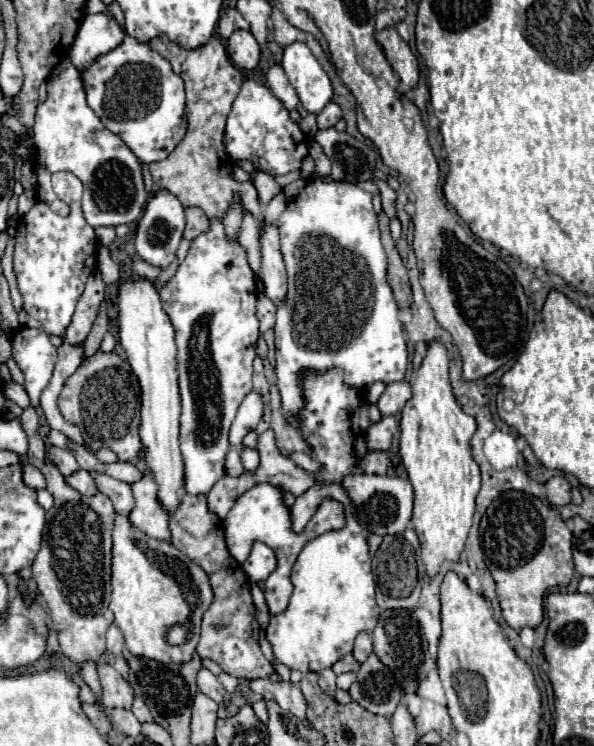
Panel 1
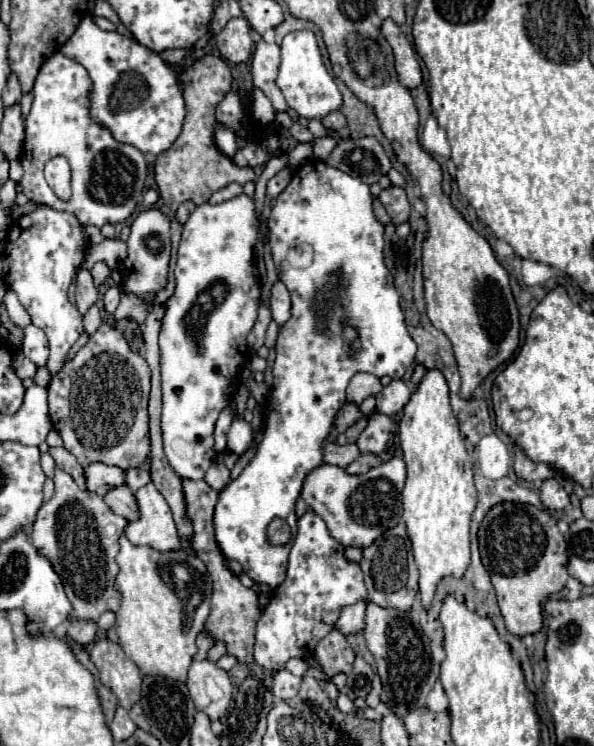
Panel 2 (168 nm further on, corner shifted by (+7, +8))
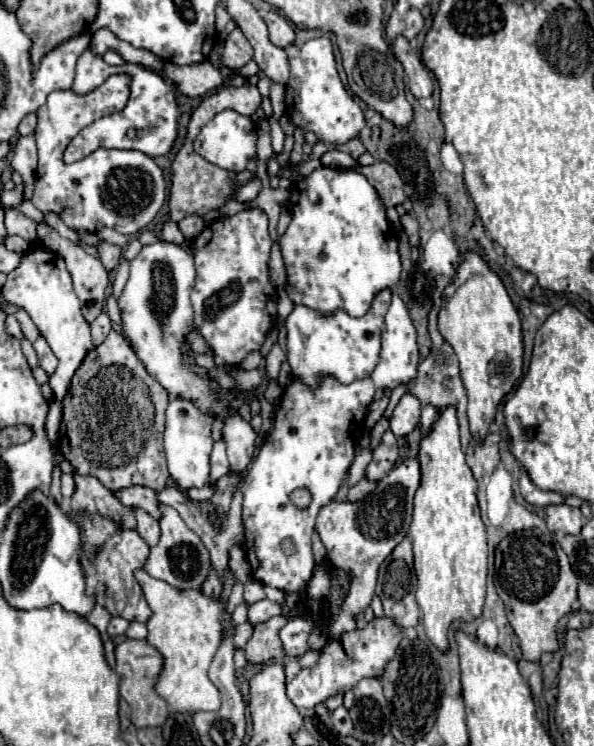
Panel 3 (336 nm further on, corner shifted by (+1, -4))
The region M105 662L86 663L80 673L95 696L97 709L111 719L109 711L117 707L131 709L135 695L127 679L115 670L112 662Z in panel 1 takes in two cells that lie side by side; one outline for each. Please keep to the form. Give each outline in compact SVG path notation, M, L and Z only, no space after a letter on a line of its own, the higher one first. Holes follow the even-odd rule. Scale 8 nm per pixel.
M91 661L90 663L84 664L84 667L82 667L80 673L82 679L84 679L84 682L86 682L86 685L90 687L90 691L95 696L95 706L97 709L100 709L101 712L108 717L108 719L111 719L109 708L106 708L101 700L101 696L103 696L103 690L100 677L98 677L97 673L97 663Z
M105 662L97 663L97 673L103 690L102 703L109 710L117 707L131 709L135 695L129 682L115 670L112 662L104 664Z

